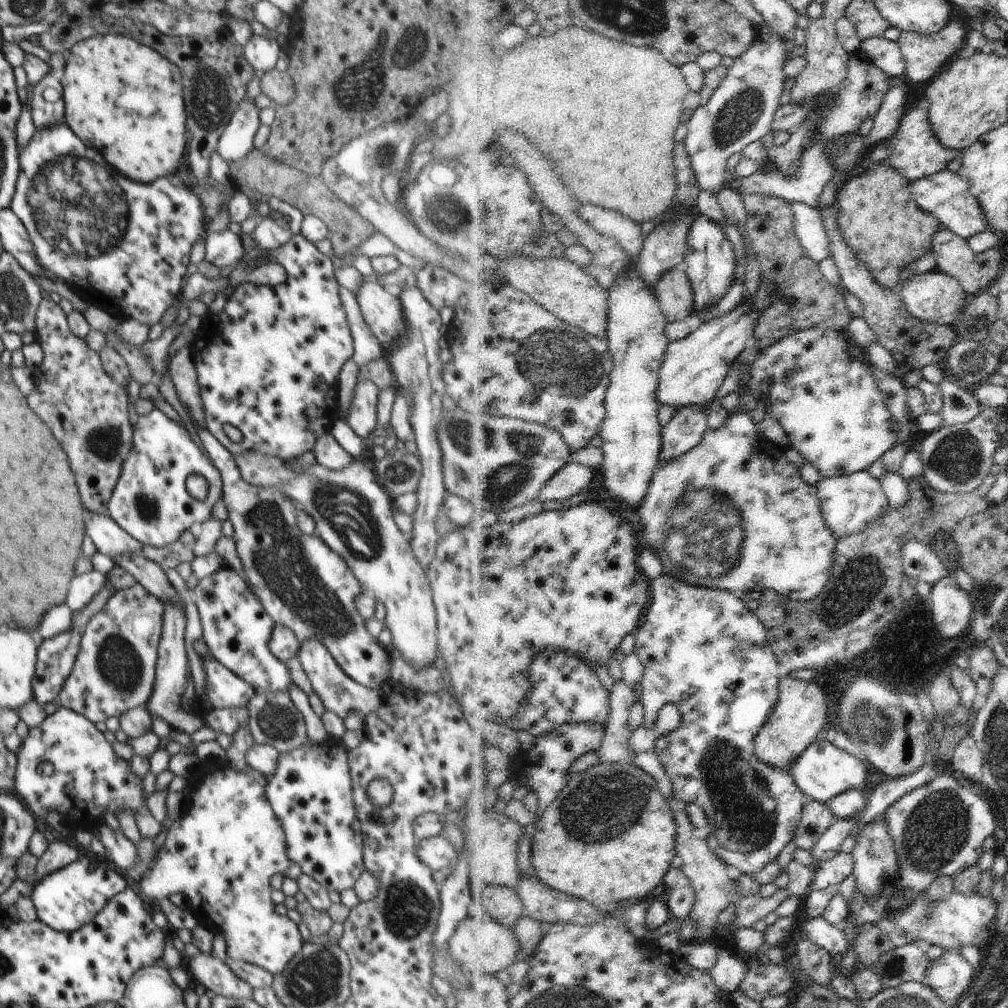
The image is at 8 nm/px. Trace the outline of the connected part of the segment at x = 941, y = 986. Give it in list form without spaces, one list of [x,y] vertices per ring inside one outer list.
[[[945,951],[940,958],[930,961],[920,984],[930,986],[940,1000],[956,1003],[973,983],[976,970],[962,954]]]

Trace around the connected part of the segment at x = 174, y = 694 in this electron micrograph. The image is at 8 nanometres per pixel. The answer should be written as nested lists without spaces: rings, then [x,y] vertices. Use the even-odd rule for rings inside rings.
[[[170,600],[170,602],[163,602],[163,604],[164,614],[162,616],[164,618],[162,618],[161,639],[158,645],[155,683],[145,708],[150,714],[154,714],[166,721],[177,732],[185,732],[192,735],[196,730],[204,726],[204,722],[195,714],[191,715],[183,712],[181,706],[182,697],[191,675],[186,652],[185,628],[187,618],[184,610],[176,602]]]

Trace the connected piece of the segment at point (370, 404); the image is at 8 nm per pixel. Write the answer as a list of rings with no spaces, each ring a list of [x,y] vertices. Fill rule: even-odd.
[[[372,381],[360,382],[355,387],[354,398],[346,422],[356,436],[367,438],[376,434],[378,427],[377,396],[379,388]]]

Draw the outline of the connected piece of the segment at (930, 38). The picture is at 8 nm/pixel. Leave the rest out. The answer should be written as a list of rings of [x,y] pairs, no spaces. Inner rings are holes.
[[[952,20],[936,34],[921,35],[914,31],[902,32],[900,46],[907,60],[906,78],[914,84],[930,82],[942,70],[954,52],[964,44],[966,28]]]

